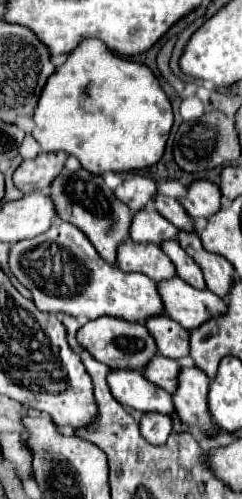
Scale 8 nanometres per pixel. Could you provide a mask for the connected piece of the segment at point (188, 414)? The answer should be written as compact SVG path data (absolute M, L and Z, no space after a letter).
M180 367L178 385L172 395L172 401L182 423L186 423L188 427L200 429L204 435L214 437L216 435L214 423L206 403L208 385L210 385L210 379L206 377L206 373L202 373L202 369Z

